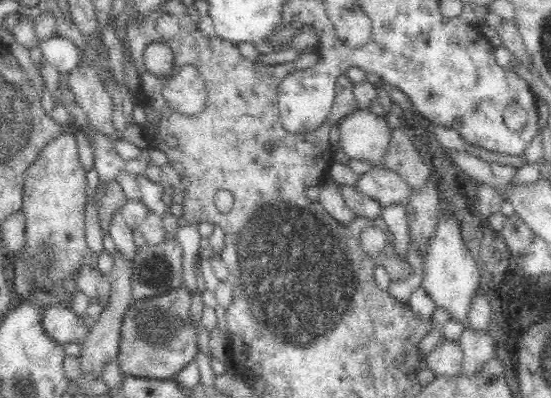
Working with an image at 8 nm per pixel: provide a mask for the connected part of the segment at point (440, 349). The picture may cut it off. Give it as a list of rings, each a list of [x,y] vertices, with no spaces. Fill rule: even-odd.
[[[444,339],[437,344],[426,358],[428,370],[433,376],[454,375],[461,371],[464,360],[463,350],[459,341]]]

